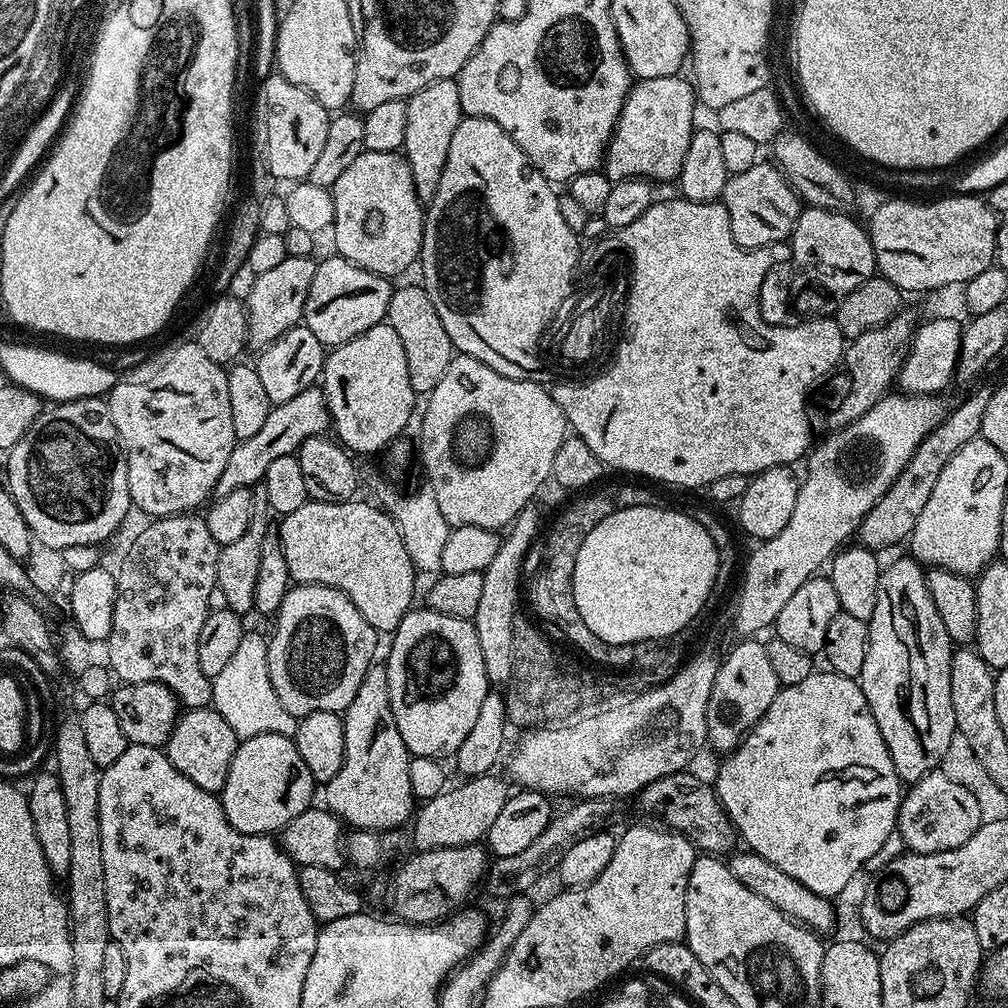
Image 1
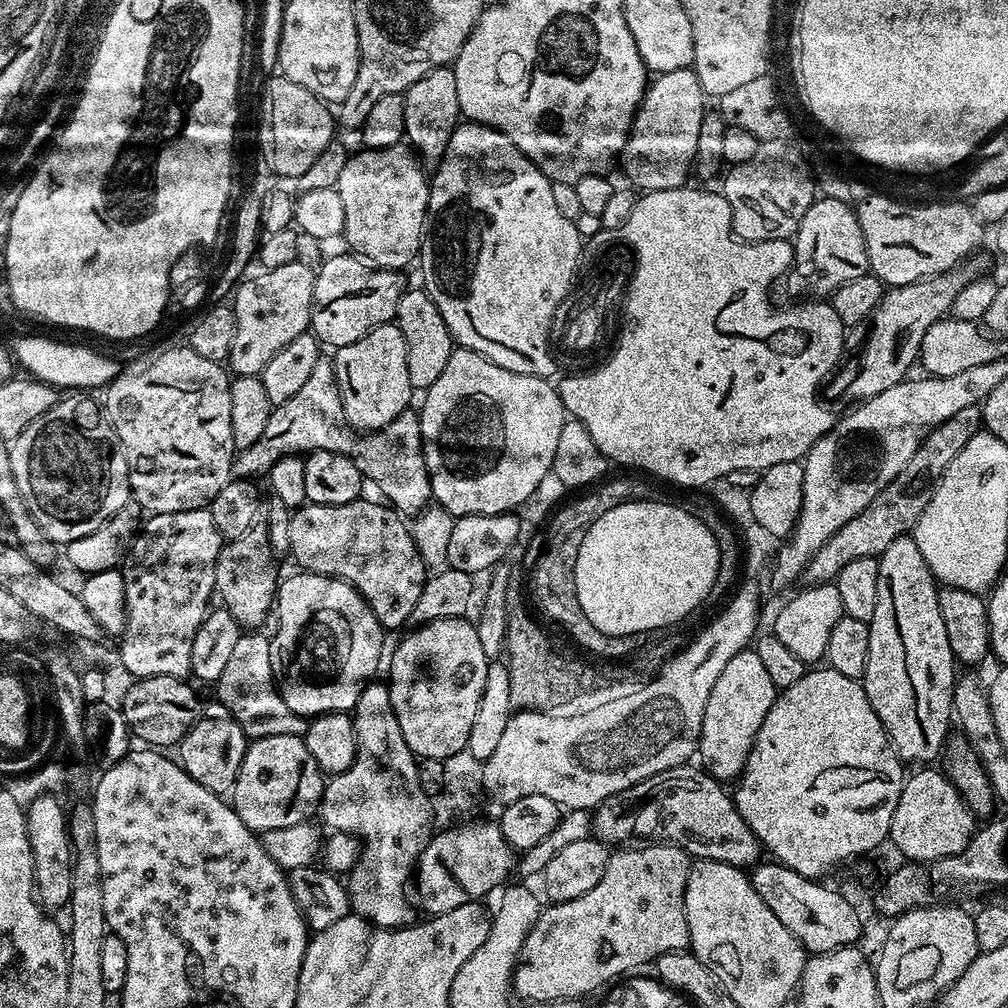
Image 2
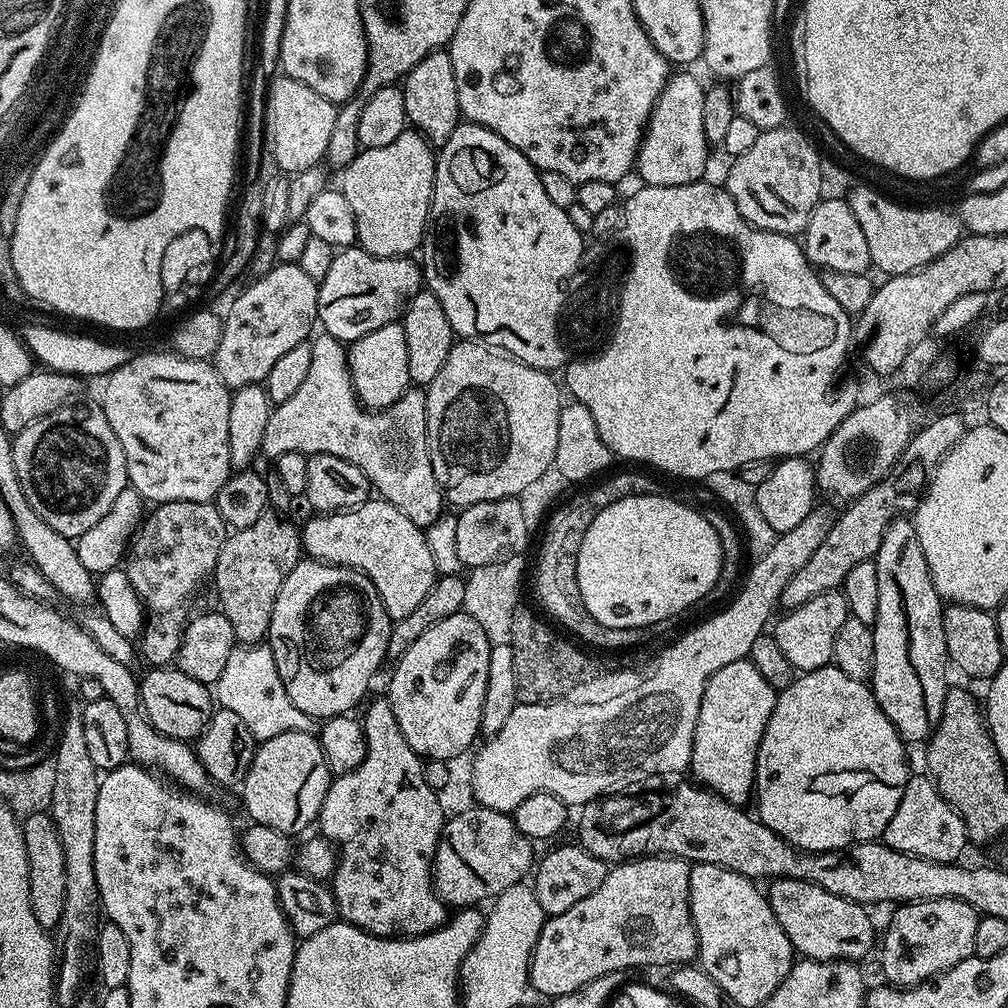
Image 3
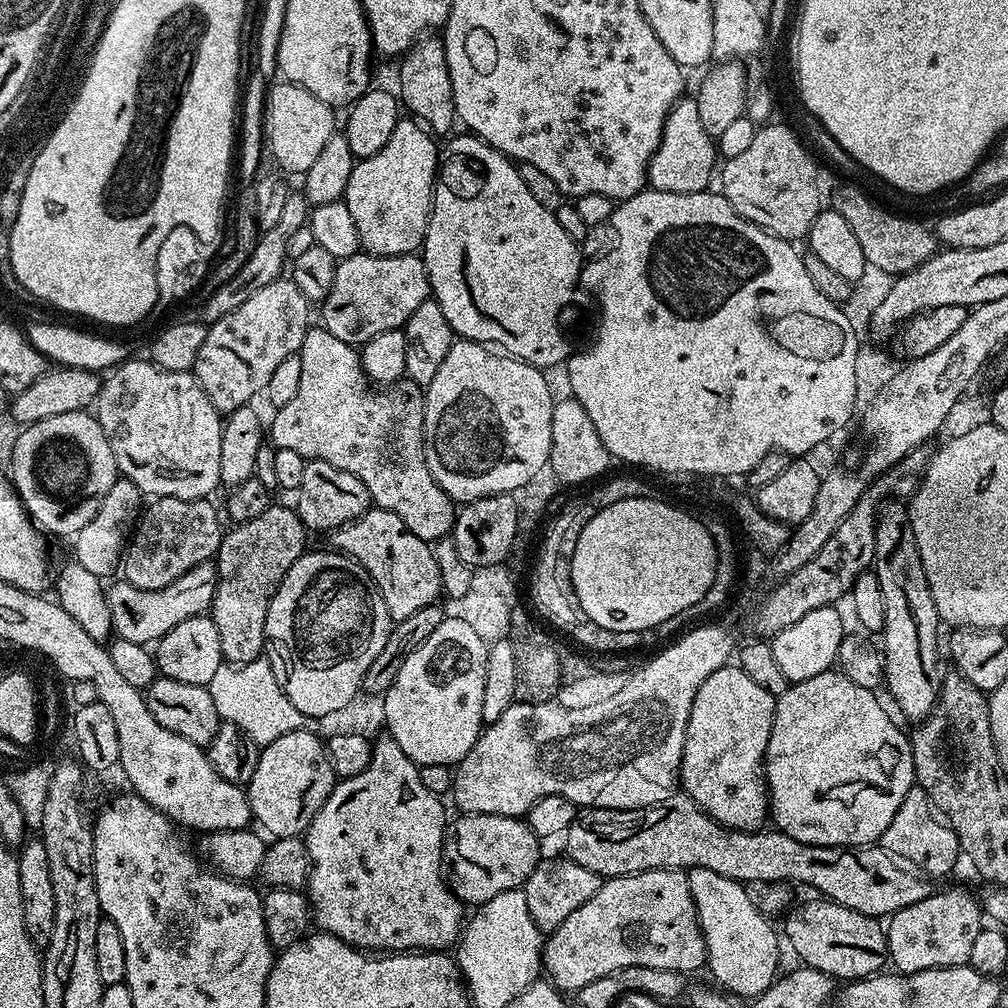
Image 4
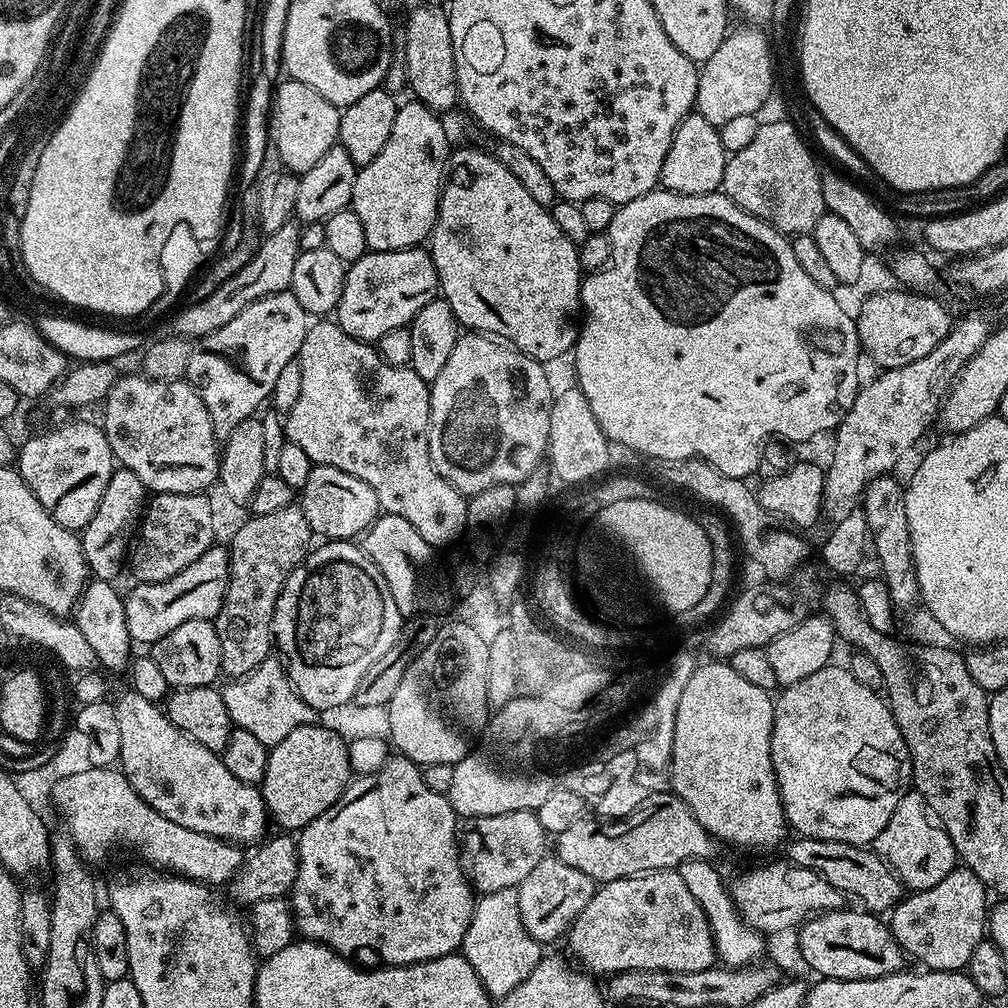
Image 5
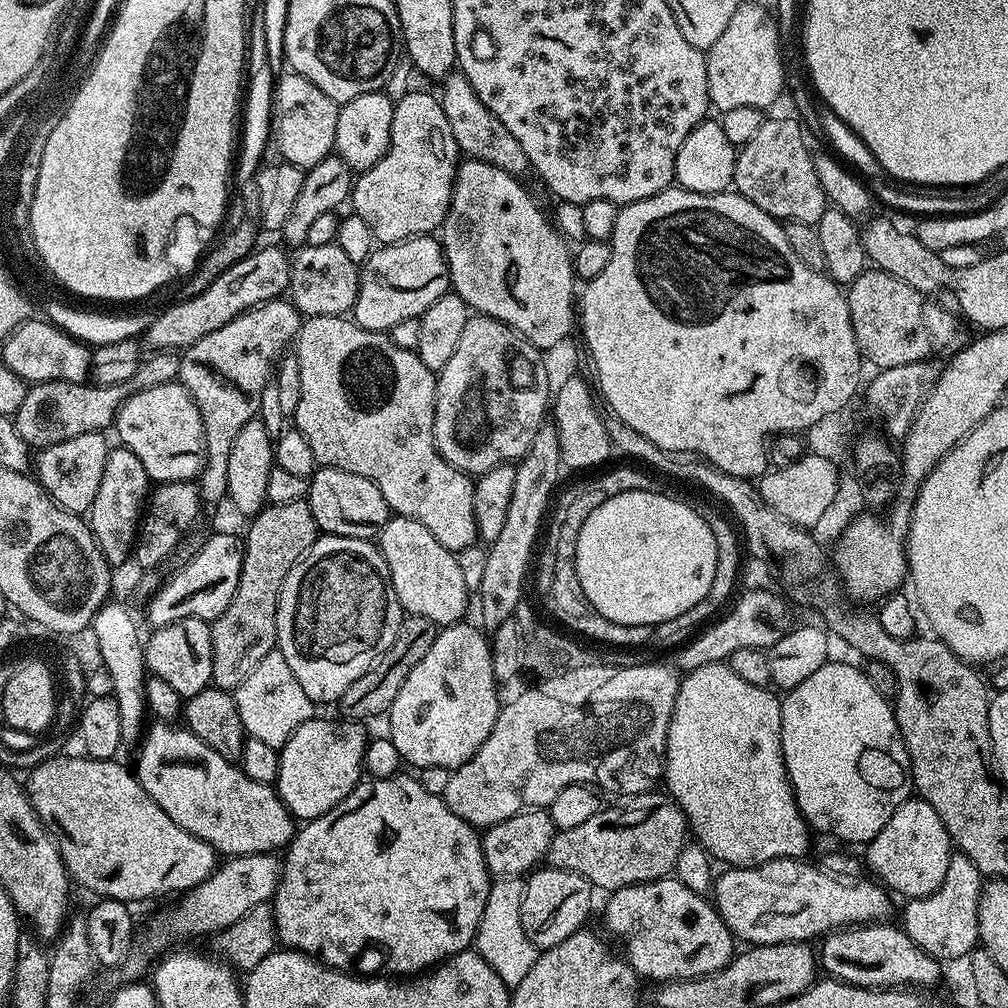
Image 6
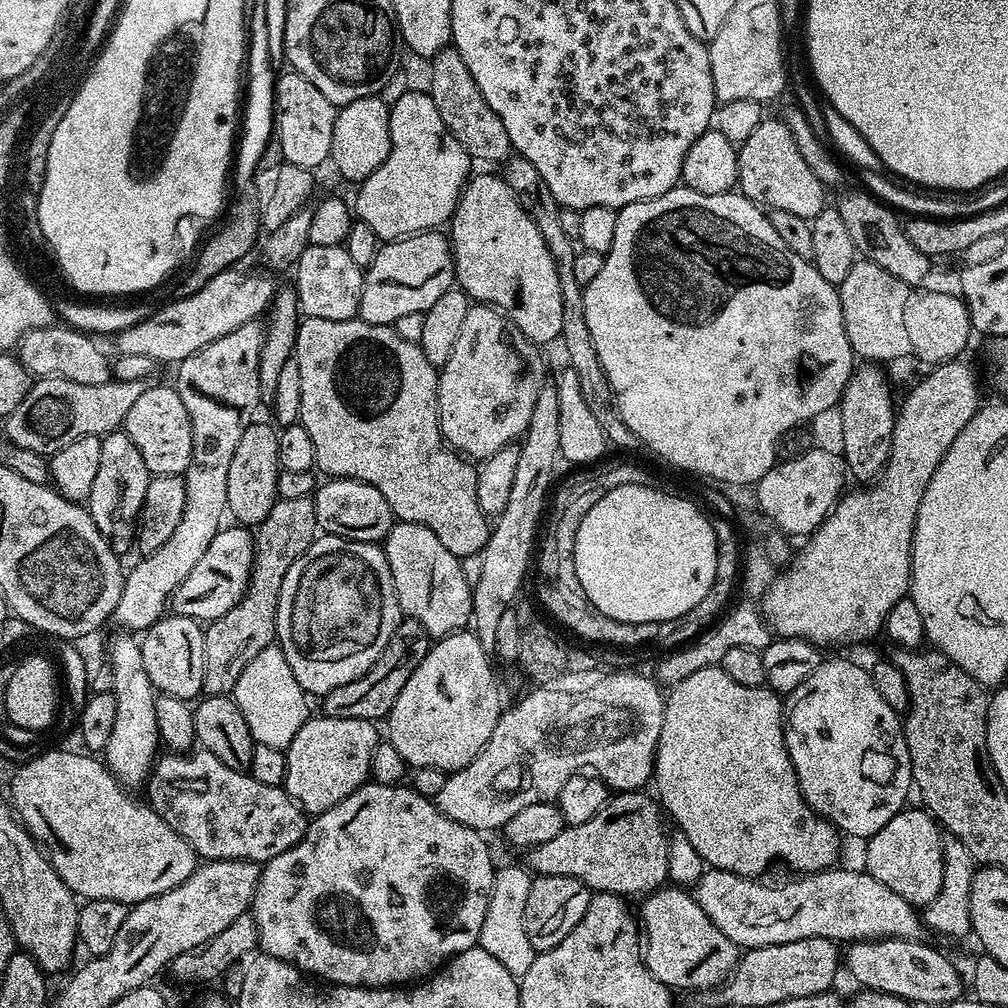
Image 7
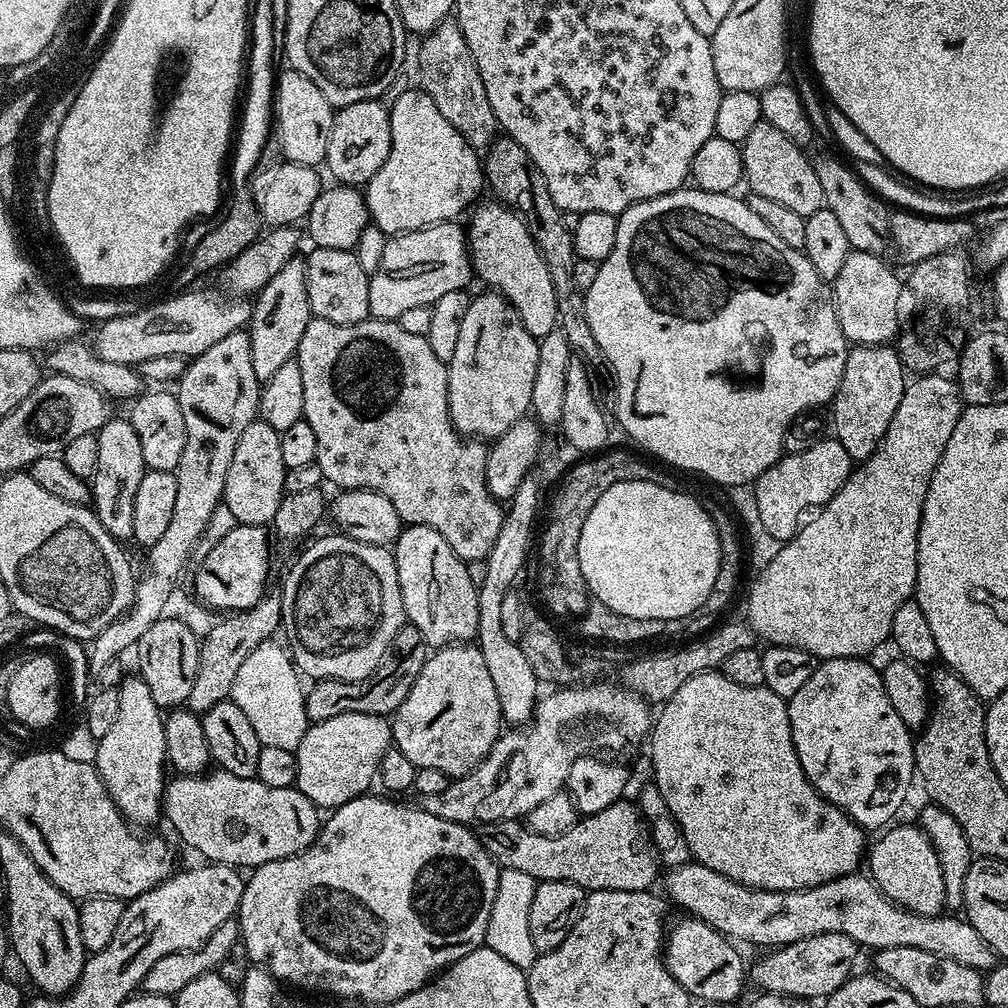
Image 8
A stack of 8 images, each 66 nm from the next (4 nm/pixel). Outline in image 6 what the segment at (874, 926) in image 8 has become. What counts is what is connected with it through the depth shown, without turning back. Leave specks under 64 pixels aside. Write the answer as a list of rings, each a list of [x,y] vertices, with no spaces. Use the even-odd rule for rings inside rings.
[[[785,858],[781,861],[771,860],[769,864],[758,868],[728,866],[723,869],[724,873],[721,876],[719,873],[715,877],[710,889],[711,899],[714,901],[716,913],[723,918],[724,924],[732,931],[737,941],[748,940],[744,942],[752,946],[812,942],[815,936],[820,938],[833,930],[874,924],[889,919],[888,911],[892,908],[893,897],[875,879],[841,878],[831,872],[825,872],[823,867],[816,865],[815,868],[812,864],[800,863],[804,862]]]

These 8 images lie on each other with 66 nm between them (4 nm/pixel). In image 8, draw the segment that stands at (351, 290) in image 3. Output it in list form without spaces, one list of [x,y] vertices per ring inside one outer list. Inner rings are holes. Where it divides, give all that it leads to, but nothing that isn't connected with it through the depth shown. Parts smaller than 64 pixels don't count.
[[[459,223],[429,224],[422,230],[404,232],[386,242],[386,251],[378,270],[370,273],[369,317],[373,320],[395,320],[414,306],[433,304],[450,290],[464,290],[474,280],[472,258],[468,254],[468,237]]]

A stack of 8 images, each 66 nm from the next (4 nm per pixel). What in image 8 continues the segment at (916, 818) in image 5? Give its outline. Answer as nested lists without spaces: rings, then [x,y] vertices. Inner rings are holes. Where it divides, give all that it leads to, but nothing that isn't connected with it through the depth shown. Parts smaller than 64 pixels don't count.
[[[915,823],[900,824],[881,831],[876,845],[871,845],[866,856],[866,868],[870,879],[875,882],[898,906],[923,916],[939,916],[945,911],[944,879],[942,866],[938,862],[938,854],[926,838],[926,834]],[[897,827],[897,828],[896,828]],[[889,831],[889,832],[888,832]],[[872,871],[872,872],[871,872]]]

